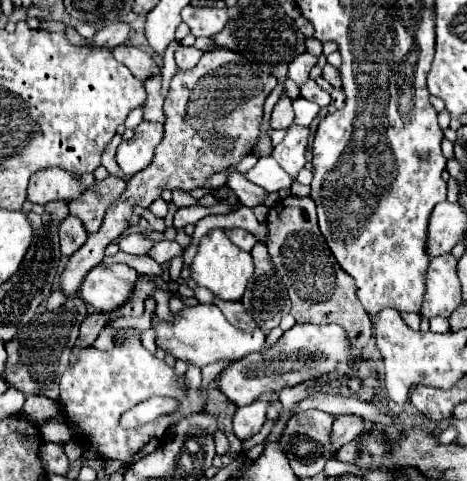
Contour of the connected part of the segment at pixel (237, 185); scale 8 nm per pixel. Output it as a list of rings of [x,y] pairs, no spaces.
[[[230,172],[230,176],[228,176],[228,186],[230,186],[230,190],[238,196],[240,204],[246,206],[246,208],[256,208],[256,206],[264,204],[266,196],[268,196],[268,194],[264,192],[264,188],[254,186],[252,182],[248,182],[248,180],[244,178],[244,174],[238,174],[238,172]]]

